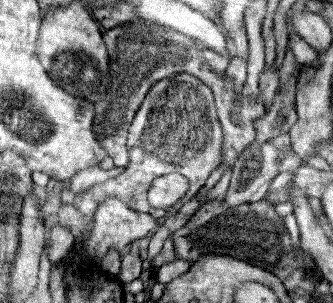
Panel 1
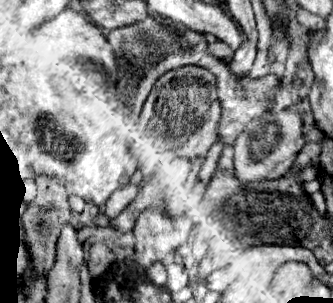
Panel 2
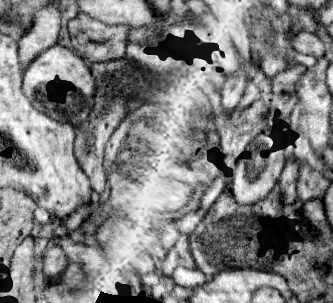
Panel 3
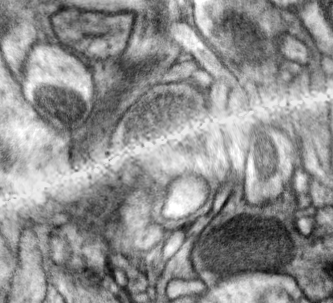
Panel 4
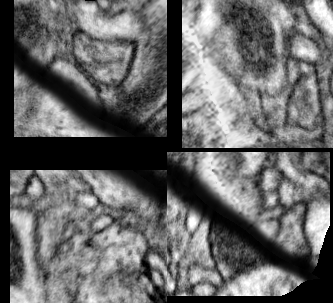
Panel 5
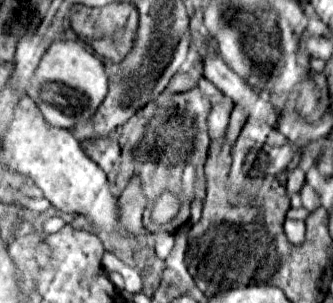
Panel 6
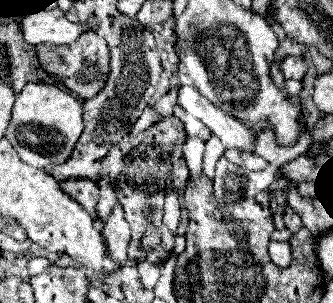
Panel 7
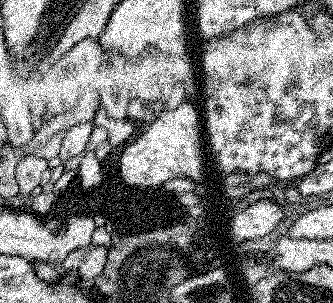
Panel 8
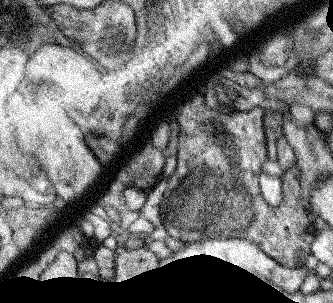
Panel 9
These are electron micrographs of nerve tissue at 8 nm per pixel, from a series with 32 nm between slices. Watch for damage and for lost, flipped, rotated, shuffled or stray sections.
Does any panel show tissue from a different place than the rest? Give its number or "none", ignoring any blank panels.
8

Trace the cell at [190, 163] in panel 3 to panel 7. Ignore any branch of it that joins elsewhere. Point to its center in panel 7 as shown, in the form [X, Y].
[143, 167]

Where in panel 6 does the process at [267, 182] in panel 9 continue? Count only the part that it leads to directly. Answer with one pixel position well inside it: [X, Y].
[295, 231]

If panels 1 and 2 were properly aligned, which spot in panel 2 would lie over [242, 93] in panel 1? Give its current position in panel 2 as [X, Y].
[251, 70]

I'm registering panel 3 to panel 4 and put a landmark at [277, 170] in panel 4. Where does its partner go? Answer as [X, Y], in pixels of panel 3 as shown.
[268, 165]

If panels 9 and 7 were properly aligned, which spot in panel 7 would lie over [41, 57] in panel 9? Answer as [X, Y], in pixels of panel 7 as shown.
[27, 99]

